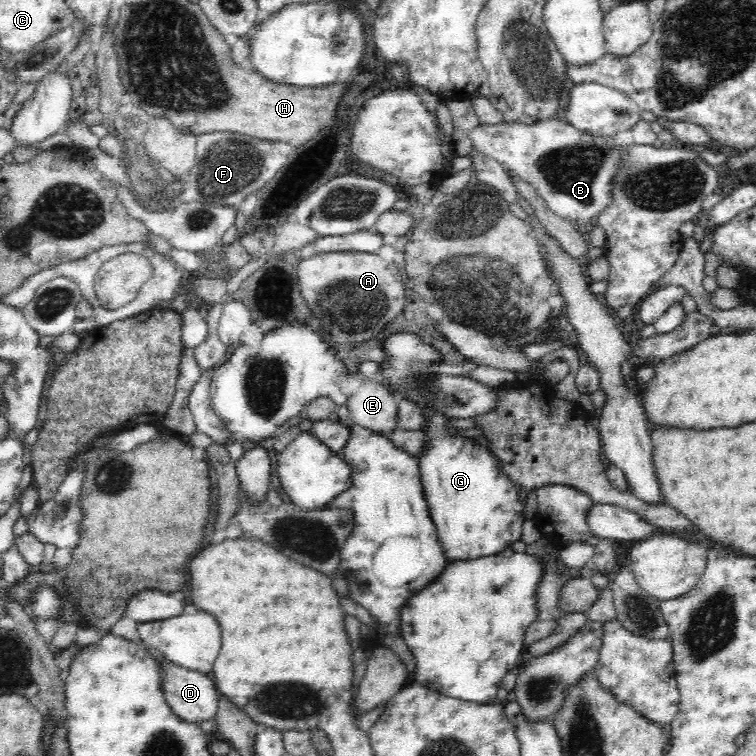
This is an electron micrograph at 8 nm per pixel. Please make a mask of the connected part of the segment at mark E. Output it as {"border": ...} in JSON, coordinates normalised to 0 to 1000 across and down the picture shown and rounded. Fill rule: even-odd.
{"border":[[[480,501],[475,515],[459,525],[458,533],[468,562],[492,567],[504,575],[517,575],[528,566],[526,528],[505,508]]]}

